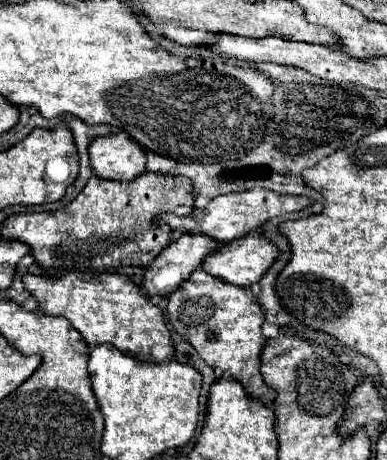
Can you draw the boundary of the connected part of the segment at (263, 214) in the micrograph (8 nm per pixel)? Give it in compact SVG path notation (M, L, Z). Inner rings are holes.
M254 188L254 190L246 190L246 192L232 192L232 194L224 194L224 196L216 196L208 202L208 206L204 208L194 208L194 212L190 216L178 218L172 214L164 214L160 218L156 218L158 222L166 222L172 230L176 232L190 232L190 234L206 234L210 238L214 238L216 242L230 242L234 238L240 238L252 230L256 230L262 222L286 214L286 212L296 212L302 210L310 204L310 198L306 196L284 196L284 194L276 194L272 190L264 190L264 188Z

